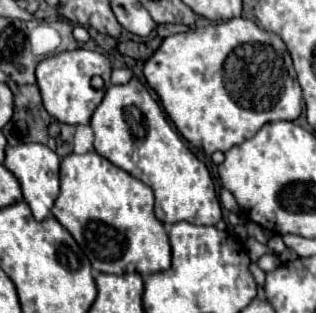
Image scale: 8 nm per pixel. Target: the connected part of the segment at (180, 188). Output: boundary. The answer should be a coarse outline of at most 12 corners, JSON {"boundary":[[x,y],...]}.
{"boundary":[[137,78],[91,118],[95,150],[163,224],[215,226],[205,164]]}

